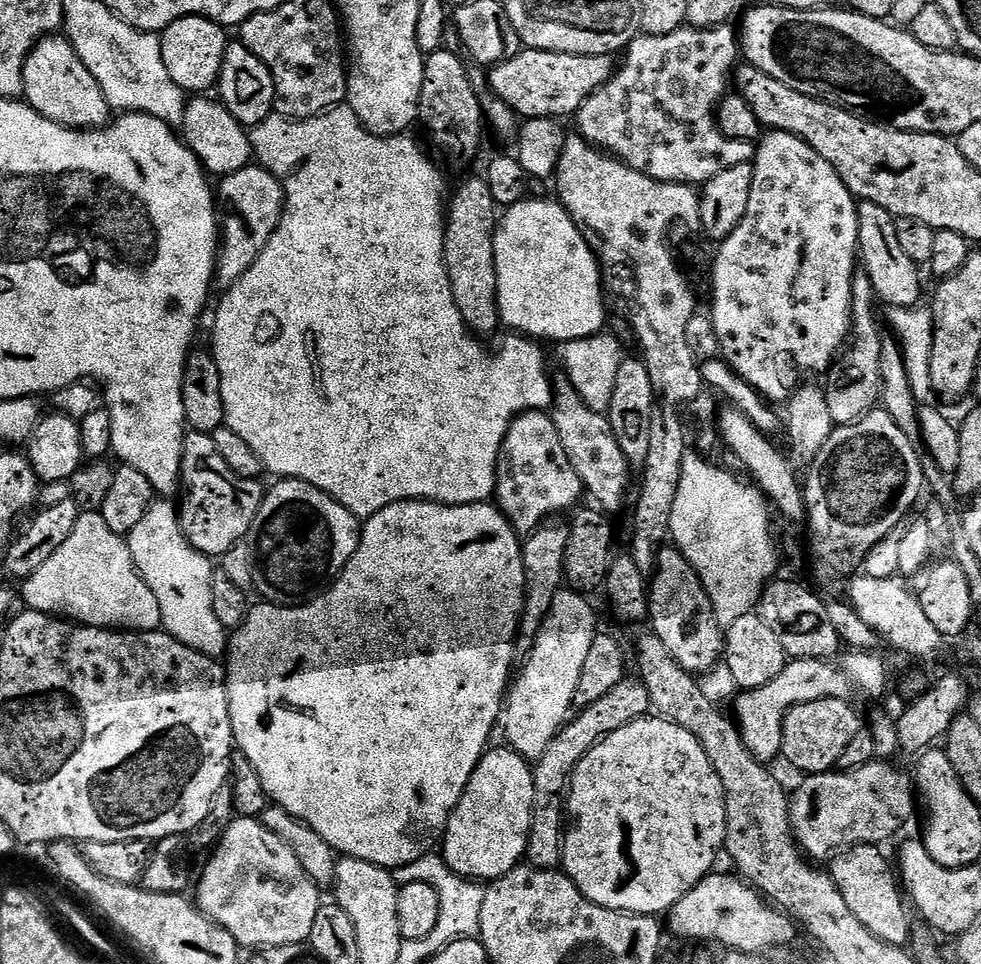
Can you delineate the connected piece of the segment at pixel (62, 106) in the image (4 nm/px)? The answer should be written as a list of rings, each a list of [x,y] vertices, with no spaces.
[[[48,34],[32,47],[32,52],[24,63],[24,96],[37,112],[57,124],[104,126],[110,120],[110,105],[102,86],[94,74],[90,74],[74,50],[71,40],[60,34]]]

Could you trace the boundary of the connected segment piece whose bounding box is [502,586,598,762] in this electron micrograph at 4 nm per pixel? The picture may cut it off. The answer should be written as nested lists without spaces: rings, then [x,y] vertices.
[[[564,586],[556,591],[544,623],[531,641],[532,653],[524,669],[521,672],[519,669],[518,679],[506,696],[502,713],[502,732],[504,728],[504,736],[508,739],[505,741],[532,762],[540,759],[546,746],[550,746],[552,739],[569,719],[582,666],[585,665],[592,638],[598,632],[596,612],[580,592],[583,591],[572,586]]]

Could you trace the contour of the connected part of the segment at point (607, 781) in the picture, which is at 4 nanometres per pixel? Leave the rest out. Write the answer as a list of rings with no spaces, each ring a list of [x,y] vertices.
[[[649,714],[640,720],[631,720],[626,726],[622,726],[618,730],[614,730],[609,736],[604,736],[596,743],[594,747],[587,752],[578,762],[578,766],[573,770],[570,777],[570,787],[566,792],[566,808],[576,821],[571,821],[570,827],[564,834],[564,846],[562,849],[562,868],[563,871],[575,882],[580,888],[580,893],[588,900],[593,900],[595,904],[601,904],[604,908],[617,908],[619,912],[639,912],[641,914],[664,914],[673,908],[677,902],[682,899],[685,894],[691,890],[702,877],[709,875],[713,871],[712,868],[716,864],[716,855],[722,852],[726,844],[728,834],[728,823],[726,822],[726,802],[724,801],[724,787],[722,786],[722,778],[718,778],[718,774],[714,770],[714,766],[710,762],[710,758],[706,754],[706,750],[702,750],[702,746],[698,742],[698,738],[694,738],[694,734],[690,734],[690,730],[686,730],[682,726],[678,726],[674,720],[665,720],[659,714]]]

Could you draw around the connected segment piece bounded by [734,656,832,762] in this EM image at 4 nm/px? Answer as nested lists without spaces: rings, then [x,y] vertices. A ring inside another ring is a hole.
[[[797,656],[789,659],[783,670],[765,684],[758,684],[741,691],[735,697],[734,723],[739,728],[746,746],[757,758],[772,762],[775,756],[781,755],[784,719],[793,704],[821,700],[829,691],[828,683],[832,680],[832,668],[828,663],[827,659],[819,656]]]

